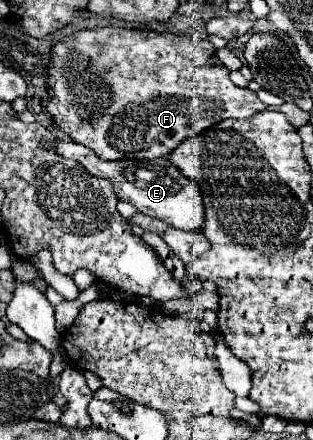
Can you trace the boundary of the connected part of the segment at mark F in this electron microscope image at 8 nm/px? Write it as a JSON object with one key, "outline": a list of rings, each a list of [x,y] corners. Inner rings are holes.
{"outline":[[[96,28],[96,30],[80,30],[74,32],[70,36],[66,36],[66,40],[58,42],[52,48],[52,62],[50,62],[50,70],[48,70],[48,86],[50,86],[50,100],[46,106],[46,114],[48,118],[52,118],[58,128],[62,128],[74,142],[84,144],[88,148],[92,148],[100,158],[104,160],[144,160],[144,158],[160,158],[160,156],[168,156],[168,152],[172,152],[178,142],[196,136],[198,132],[218,124],[220,120],[226,118],[250,118],[256,112],[264,110],[266,106],[256,98],[256,94],[248,88],[238,88],[236,84],[232,84],[232,80],[228,78],[230,70],[224,68],[218,58],[214,62],[214,46],[206,40],[206,38],[190,38],[190,36],[178,36],[178,34],[170,34],[170,32],[154,32],[154,30],[134,30],[134,28]]]}

